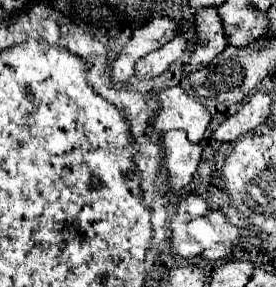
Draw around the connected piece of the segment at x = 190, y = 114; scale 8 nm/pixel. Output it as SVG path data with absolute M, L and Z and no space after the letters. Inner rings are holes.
M182 86L166 88L158 96L160 112L154 118L154 130L156 132L168 132L168 130L184 130L192 144L198 144L204 140L204 132L212 122L212 114L202 106L198 96L194 92L186 92Z

